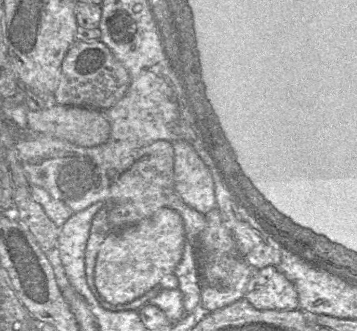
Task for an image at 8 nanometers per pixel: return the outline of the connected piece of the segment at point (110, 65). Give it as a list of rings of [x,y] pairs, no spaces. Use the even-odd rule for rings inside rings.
[[[75,40],[63,59],[61,77],[53,101],[65,106],[105,110],[122,99],[129,85],[128,71],[103,42]]]

